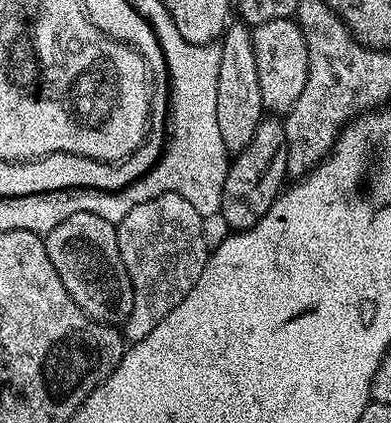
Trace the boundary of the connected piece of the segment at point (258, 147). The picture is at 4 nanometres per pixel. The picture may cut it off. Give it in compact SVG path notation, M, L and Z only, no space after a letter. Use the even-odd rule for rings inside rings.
M267 116L252 135L252 143L244 147L230 162L230 170L224 179L222 188L222 213L229 228L237 231L256 224L272 207L272 203L284 188L287 180L286 164L288 147L286 146L286 127L277 116Z

